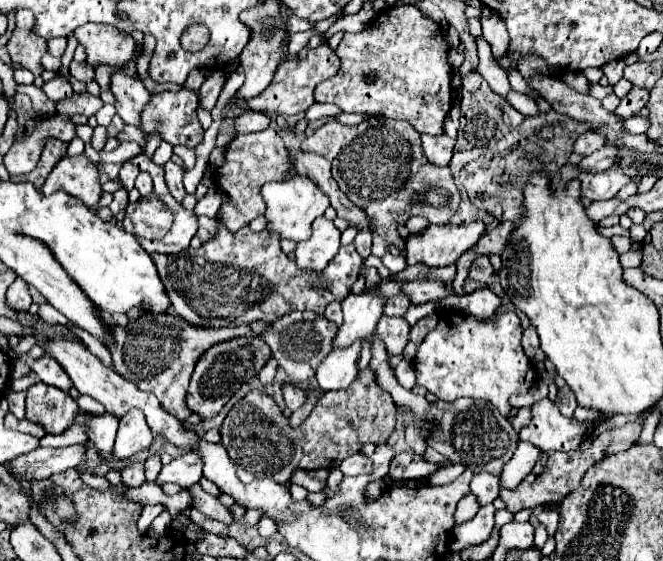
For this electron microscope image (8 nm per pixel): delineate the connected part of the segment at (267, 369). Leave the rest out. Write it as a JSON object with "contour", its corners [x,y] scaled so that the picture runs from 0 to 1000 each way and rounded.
{"contour":[[[407,638],[407,642],[404,642],[404,649],[389,663],[389,677],[392,677],[392,684],[407,684],[407,681],[410,681],[410,674],[413,674],[413,667],[416,667],[416,656],[419,656],[416,642],[413,642],[413,638]]]}

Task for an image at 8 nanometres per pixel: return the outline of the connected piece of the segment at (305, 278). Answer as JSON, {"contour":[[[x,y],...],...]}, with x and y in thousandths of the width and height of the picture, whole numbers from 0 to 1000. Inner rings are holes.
{"contour":[[[329,385],[326,399],[329,414],[293,449],[287,442],[259,456],[229,453],[259,549],[290,581],[338,585],[380,570],[416,574],[440,553],[489,560],[489,549],[501,535],[519,535],[519,528],[528,524],[540,496],[546,460],[534,446],[534,435],[516,439],[489,485],[468,485],[449,481],[449,474],[434,463],[416,417],[404,417],[401,410],[380,414],[374,403],[362,406],[362,414],[344,414]]]}

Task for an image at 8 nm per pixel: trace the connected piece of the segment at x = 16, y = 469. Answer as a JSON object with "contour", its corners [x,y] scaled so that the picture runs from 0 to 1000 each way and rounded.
{"contour":[[[100,795],[100,799],[54,799],[36,813],[27,813],[24,820],[15,824],[15,841],[24,856],[36,856],[42,859],[42,848],[54,848],[54,856],[66,856],[75,852],[78,845],[97,841],[103,834],[115,834],[124,824],[124,809],[127,809],[127,795]]]}

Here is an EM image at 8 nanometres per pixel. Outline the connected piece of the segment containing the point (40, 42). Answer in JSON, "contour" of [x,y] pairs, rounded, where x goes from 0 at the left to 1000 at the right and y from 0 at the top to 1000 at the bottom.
{"contour":[[[30,18],[30,25],[24,25],[24,32],[27,32],[27,43],[12,68],[9,89],[18,103],[18,111],[45,125],[51,135],[60,135],[66,128],[66,118],[60,107],[72,93],[72,78],[66,68],[60,68],[48,57],[51,32],[42,18]]]}

